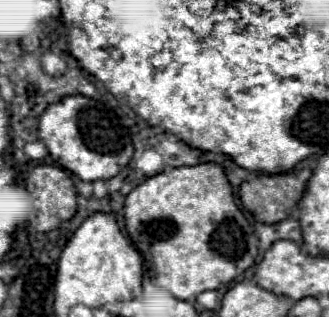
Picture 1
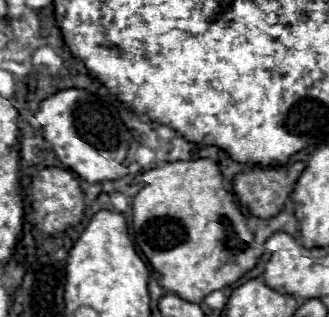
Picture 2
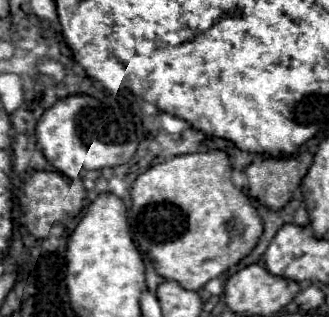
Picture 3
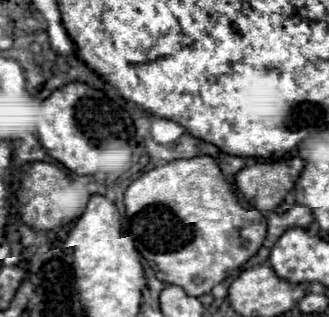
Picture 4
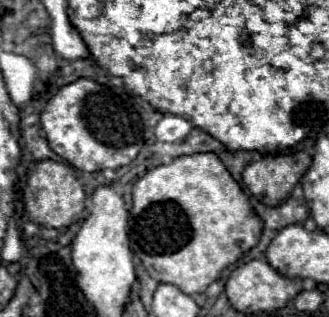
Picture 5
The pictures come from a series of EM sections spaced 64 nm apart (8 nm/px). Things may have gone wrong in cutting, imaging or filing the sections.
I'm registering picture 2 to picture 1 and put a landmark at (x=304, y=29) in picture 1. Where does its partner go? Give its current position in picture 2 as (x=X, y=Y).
(x=298, y=26)

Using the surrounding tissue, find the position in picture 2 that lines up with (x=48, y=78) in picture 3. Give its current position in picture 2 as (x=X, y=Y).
(x=45, y=67)

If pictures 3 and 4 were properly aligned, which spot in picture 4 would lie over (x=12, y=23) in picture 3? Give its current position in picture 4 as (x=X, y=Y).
(x=9, y=16)

